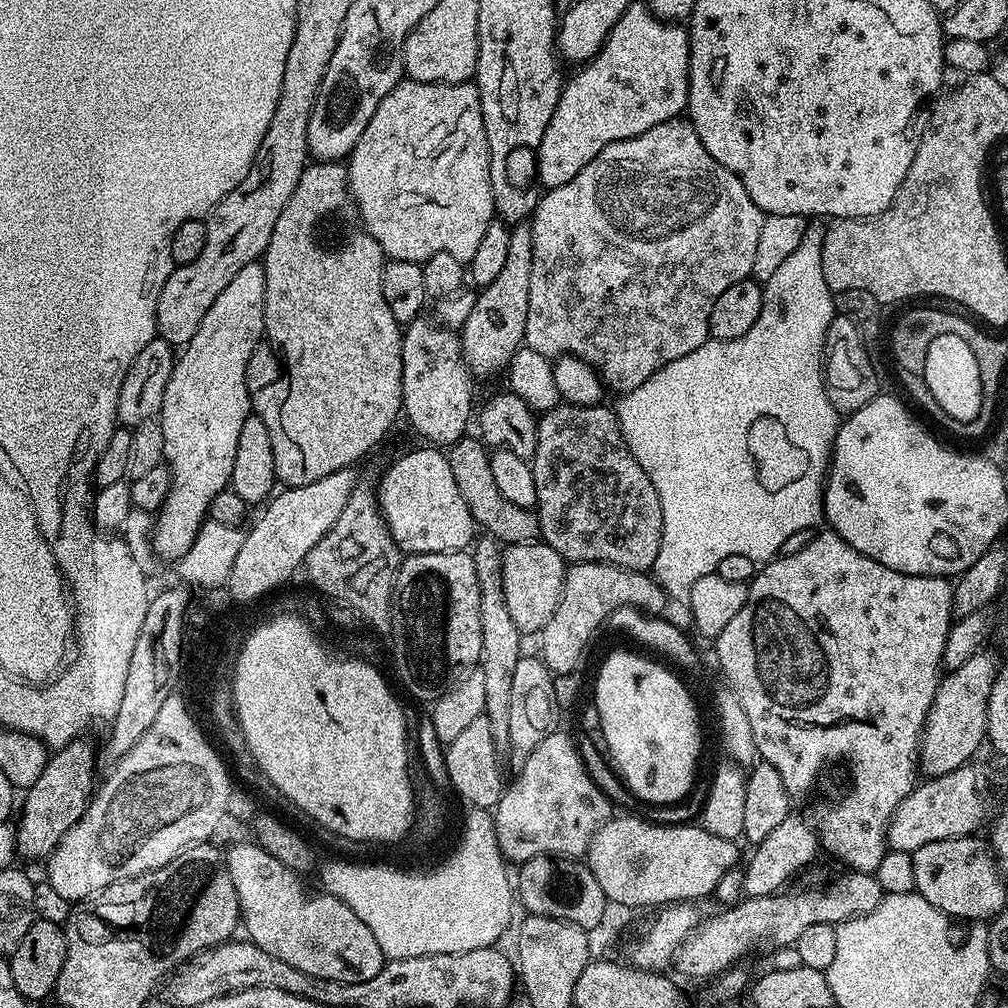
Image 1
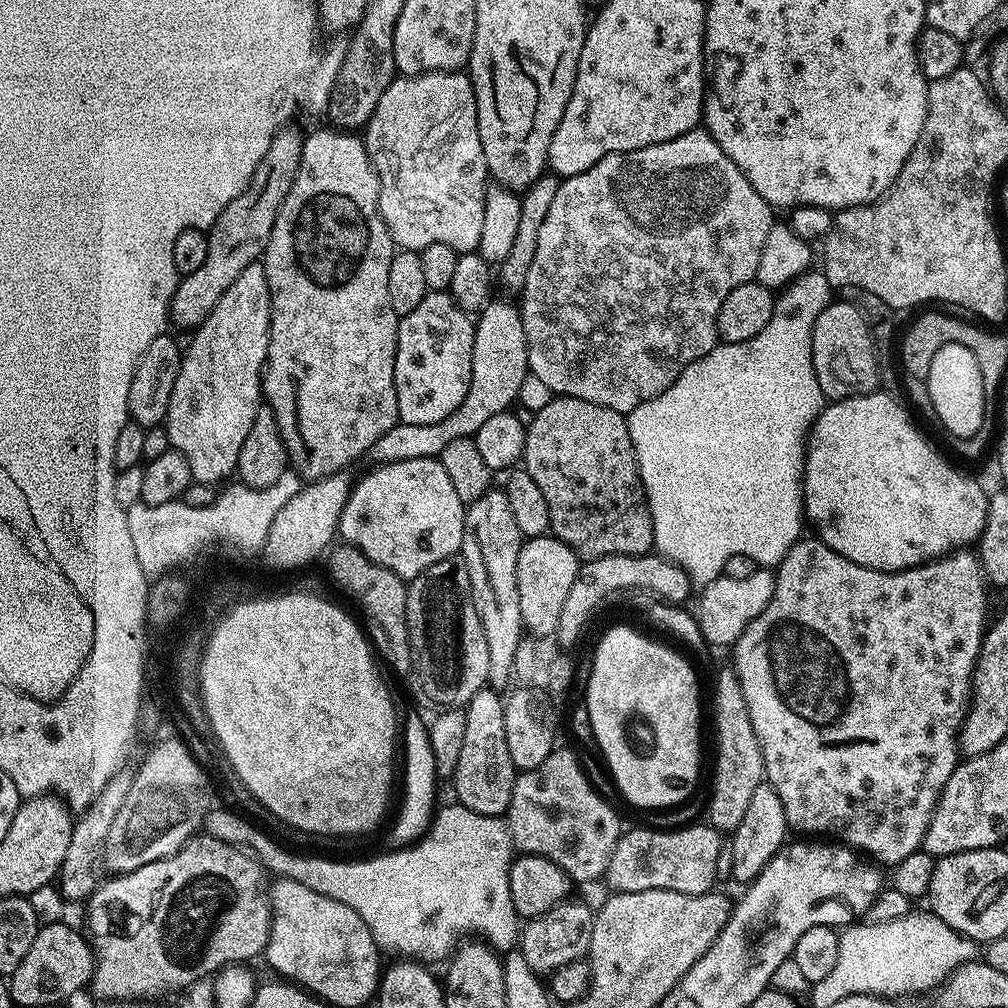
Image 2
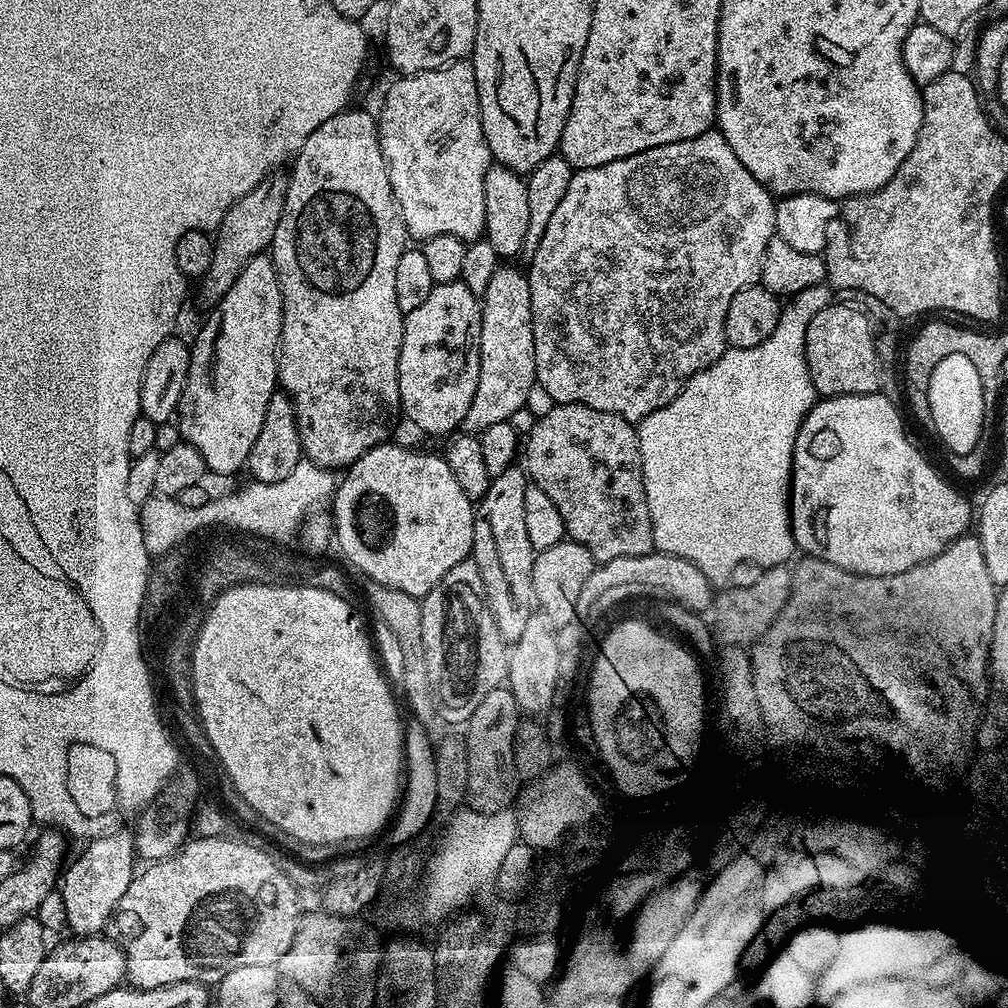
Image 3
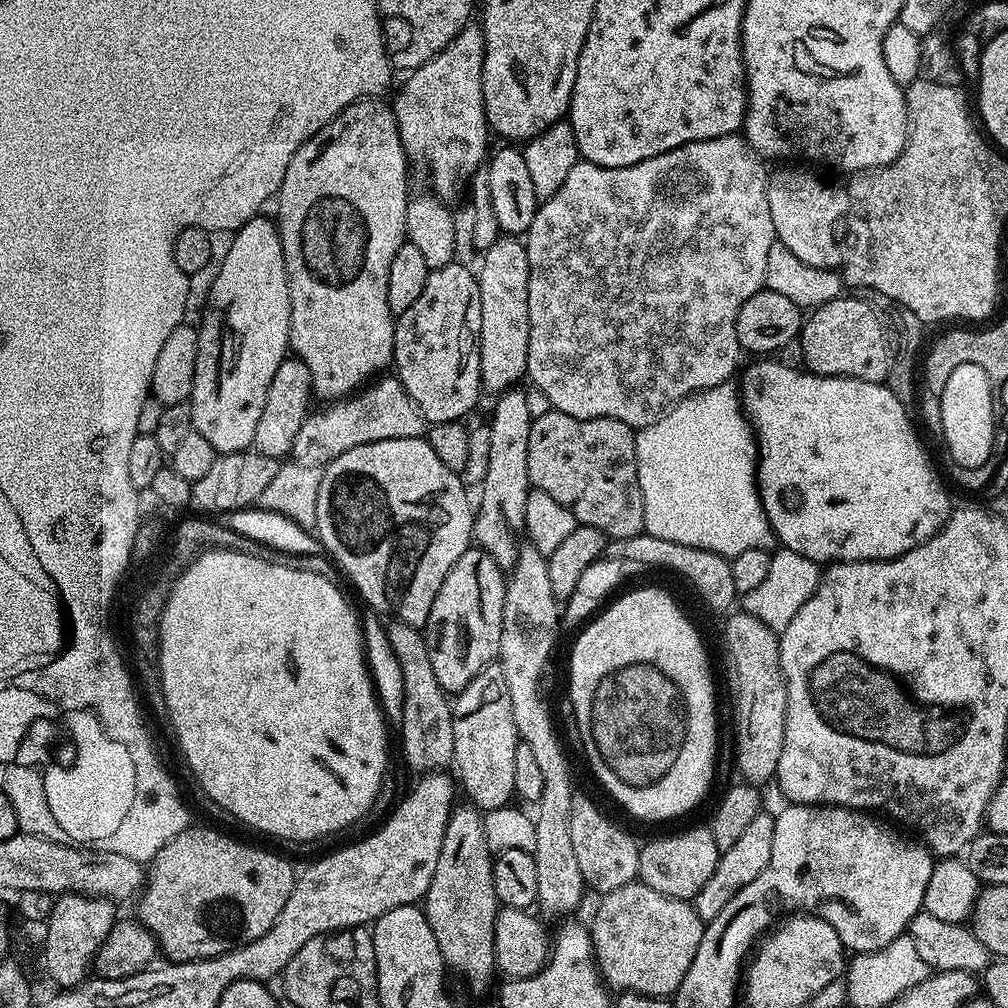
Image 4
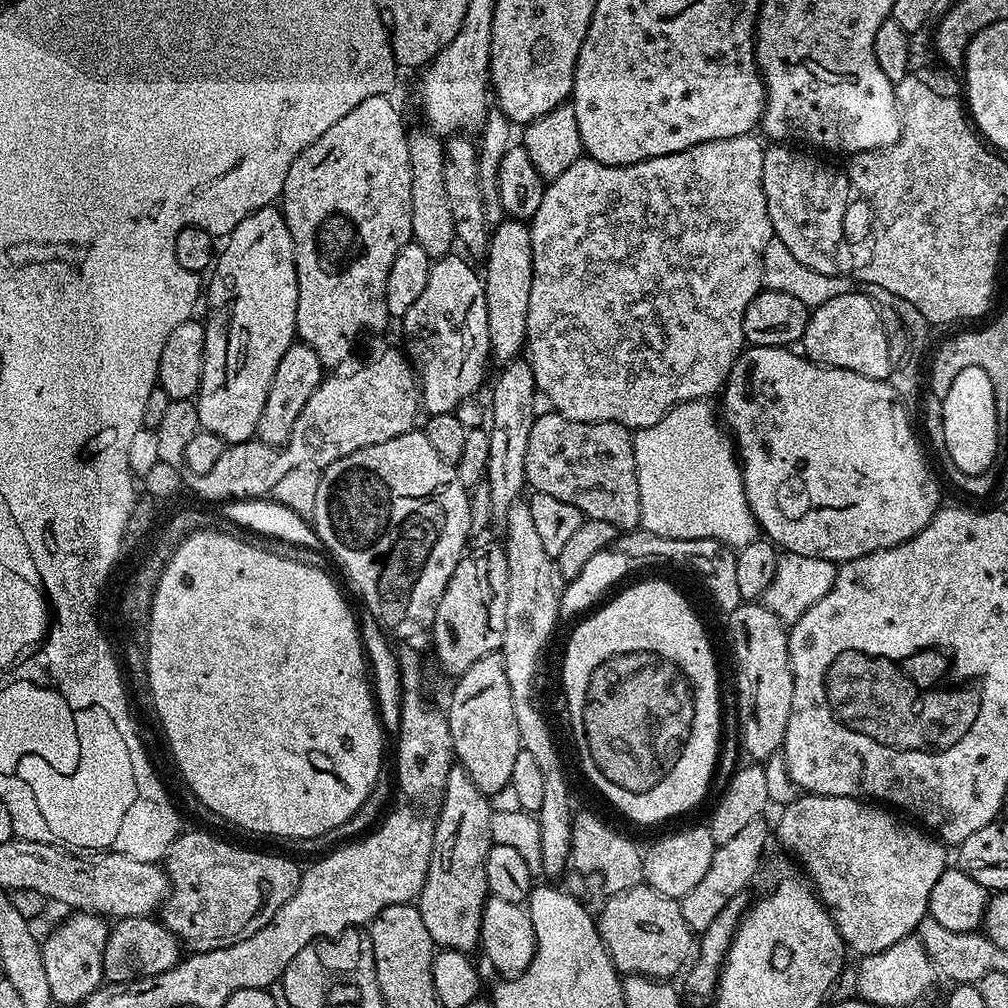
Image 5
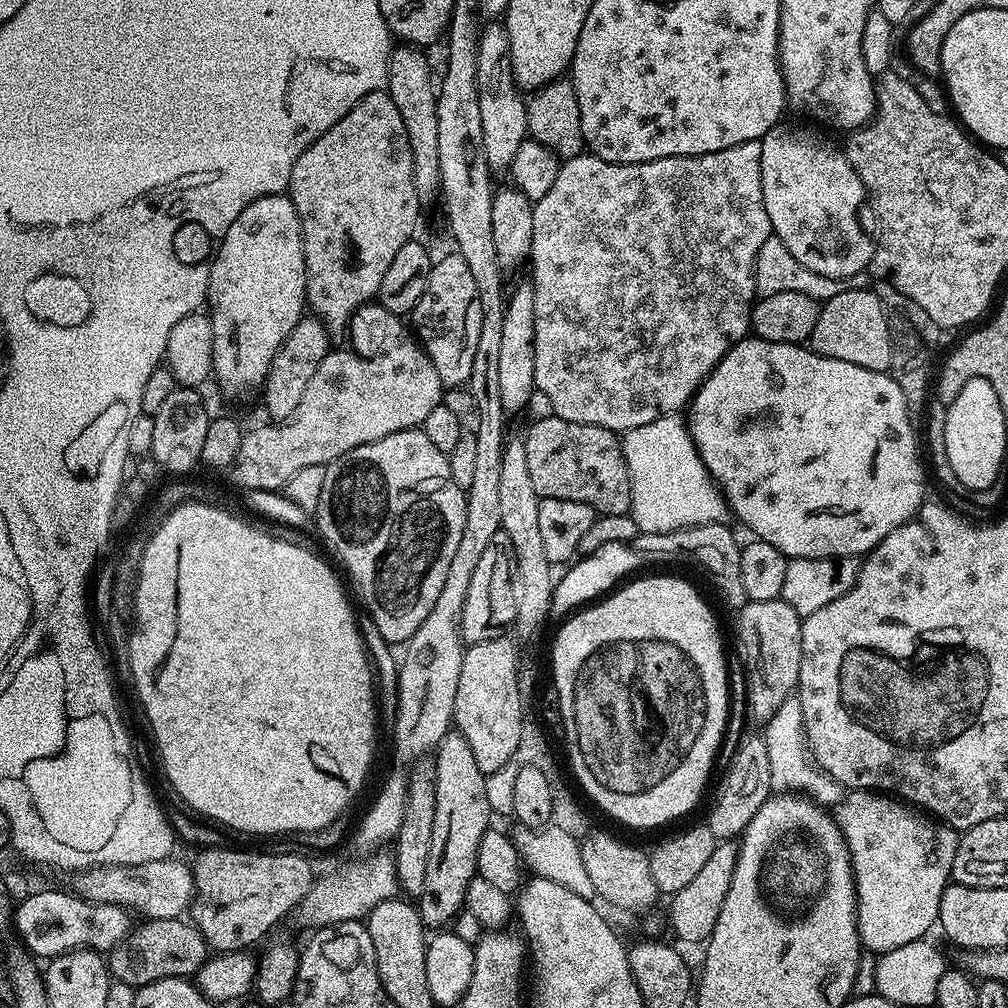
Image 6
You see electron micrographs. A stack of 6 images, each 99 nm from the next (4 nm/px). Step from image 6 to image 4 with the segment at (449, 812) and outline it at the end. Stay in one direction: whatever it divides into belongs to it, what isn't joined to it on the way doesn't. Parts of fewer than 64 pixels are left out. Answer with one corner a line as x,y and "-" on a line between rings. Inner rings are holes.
457,807
449,818
442,840
442,854
438,854
438,866
428,887
422,907
434,930
434,938
460,940
484,940
490,948
490,922
498,922
498,901
492,877
493,853
484,837
484,820
475,807

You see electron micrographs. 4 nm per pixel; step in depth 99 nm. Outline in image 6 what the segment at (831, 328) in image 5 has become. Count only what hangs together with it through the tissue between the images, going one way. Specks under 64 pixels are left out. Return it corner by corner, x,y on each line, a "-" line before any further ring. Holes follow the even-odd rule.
850,286
842,294
834,294
834,298
823,301
818,314
818,322
814,326
810,347
812,351
822,354
826,358
838,358
838,362
854,362
854,366
862,366
866,370
888,372
892,366
894,353
890,342
888,323
875,291

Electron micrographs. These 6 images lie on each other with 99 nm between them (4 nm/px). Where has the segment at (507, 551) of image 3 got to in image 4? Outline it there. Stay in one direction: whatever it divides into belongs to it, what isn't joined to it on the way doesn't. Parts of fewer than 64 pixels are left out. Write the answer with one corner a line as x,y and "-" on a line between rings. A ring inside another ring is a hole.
509,390
503,393
494,408
492,428
488,430
488,458
484,465
484,480
480,498
495,499
502,516
512,530
523,529
526,516
526,498
530,491
529,467
529,426
532,417
526,405
524,392

